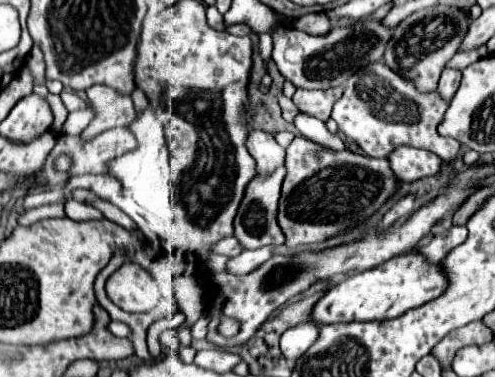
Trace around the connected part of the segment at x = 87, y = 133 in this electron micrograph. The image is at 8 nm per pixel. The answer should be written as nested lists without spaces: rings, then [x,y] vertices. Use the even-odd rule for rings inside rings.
[[[93,85],[91,89],[87,89],[87,99],[97,109],[97,117],[83,131],[85,139],[91,139],[99,131],[105,131],[111,127],[125,127],[135,119],[135,109],[133,109],[131,97],[125,97],[111,87]]]

